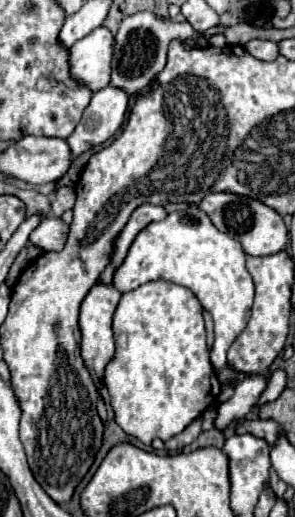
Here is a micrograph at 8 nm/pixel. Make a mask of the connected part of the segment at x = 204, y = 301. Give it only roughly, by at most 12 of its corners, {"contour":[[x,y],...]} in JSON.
{"contour":[[198,208],[150,222],[112,284],[190,288],[214,320],[212,366],[246,328],[238,240]]}

